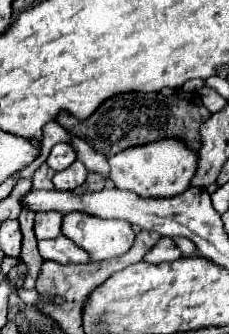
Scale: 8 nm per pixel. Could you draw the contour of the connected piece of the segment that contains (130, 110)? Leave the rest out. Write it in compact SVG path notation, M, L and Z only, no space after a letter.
M118 93L118 97L110 97L110 101L104 101L86 121L78 121L76 117L70 117L68 113L58 113L56 121L70 133L86 139L94 151L110 157L128 147L152 143L164 137L180 137L198 151L200 125L210 115L212 113L206 109L200 97L196 97L196 103L192 103L178 93L170 97L164 97L162 93Z

